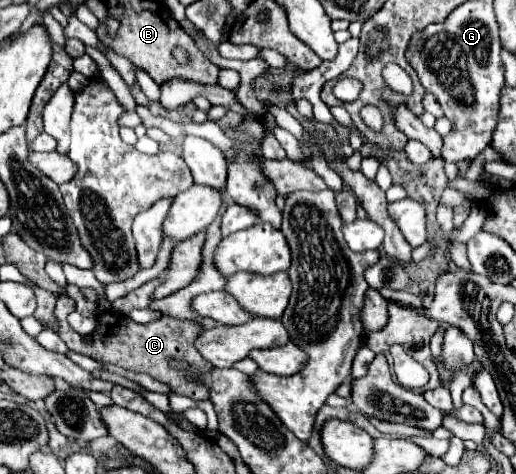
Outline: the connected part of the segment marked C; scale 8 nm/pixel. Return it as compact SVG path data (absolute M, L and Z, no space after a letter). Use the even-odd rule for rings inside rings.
M61 297L55 305L55 317L59 321L59 335L61 339L67 343L69 349L89 355L95 361L101 363L113 363L119 365L123 369L135 371L135 373L147 373L157 381L167 383L175 393L179 395L187 395L191 399L207 399L209 391L205 391L205 383L201 383L201 379L197 379L197 375L201 375L201 371L211 371L213 365L209 365L199 351L195 351L195 341L201 335L203 327L197 321L189 321L189 319L177 319L177 317L161 317L157 321L151 321L147 325L139 325L133 319L107 311L107 313L99 313L97 315L97 327L91 335L79 335L77 331L71 329L71 325L67 323L67 315L75 311L75 301L69 297ZM173 361L183 361L187 365L187 371L183 369L173 369L171 363Z

